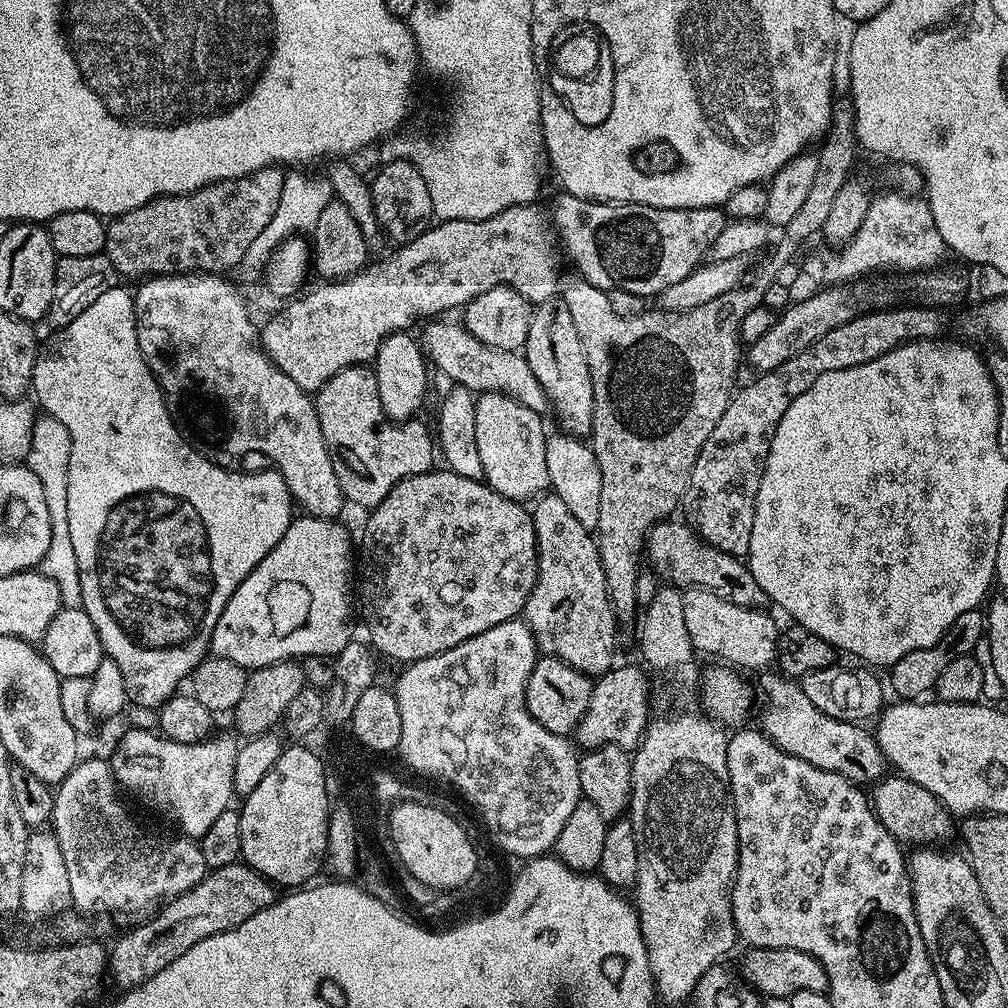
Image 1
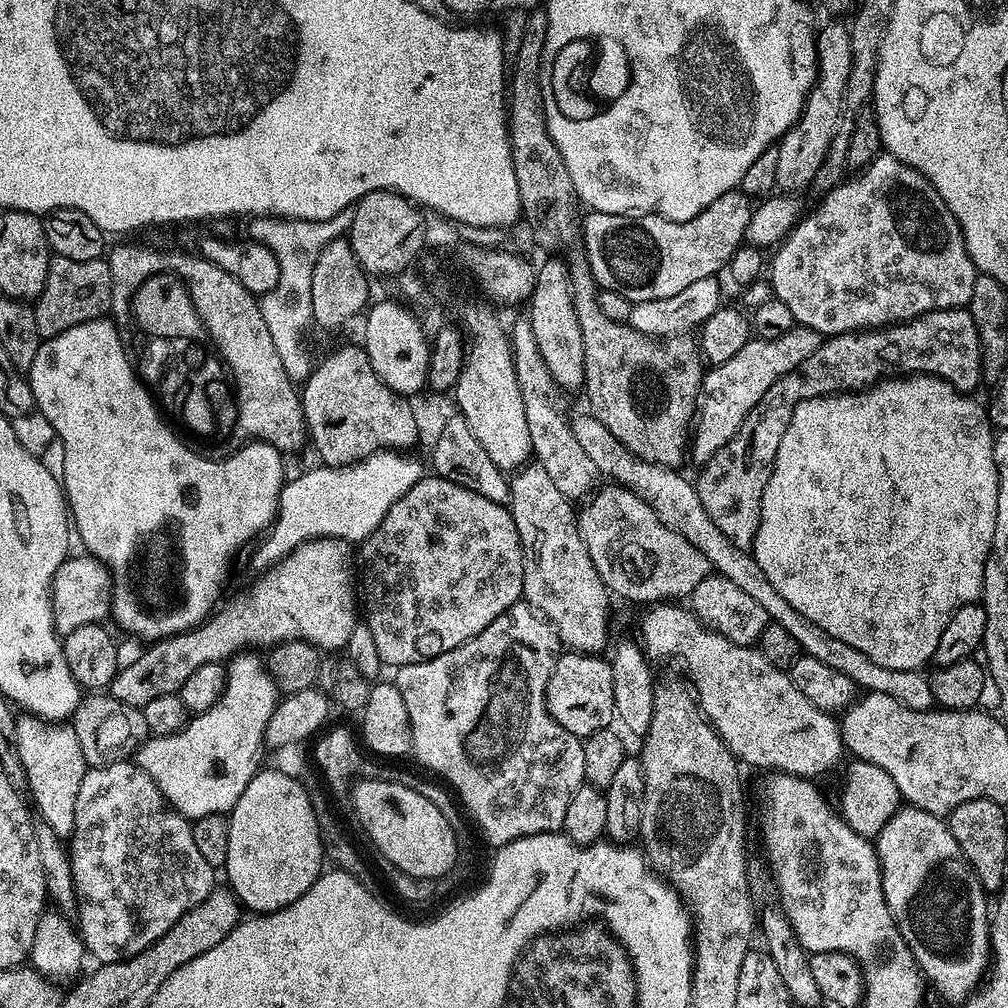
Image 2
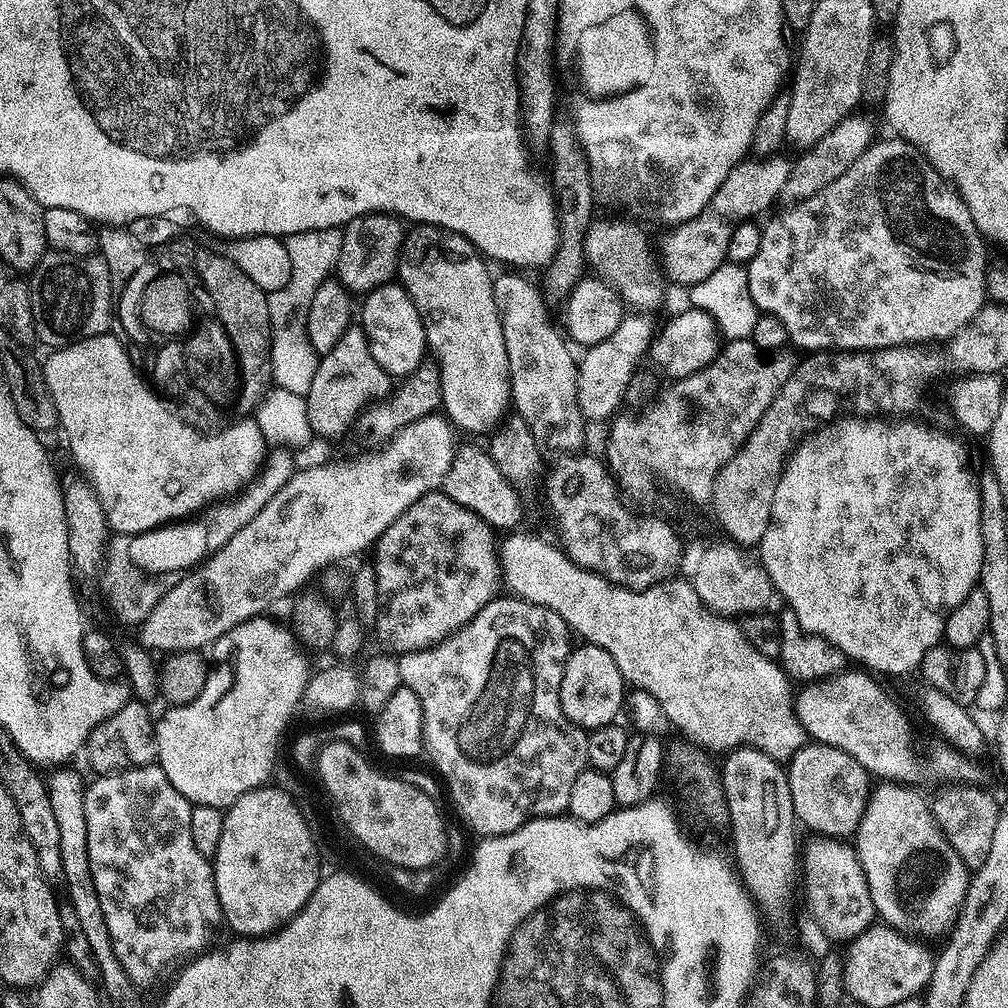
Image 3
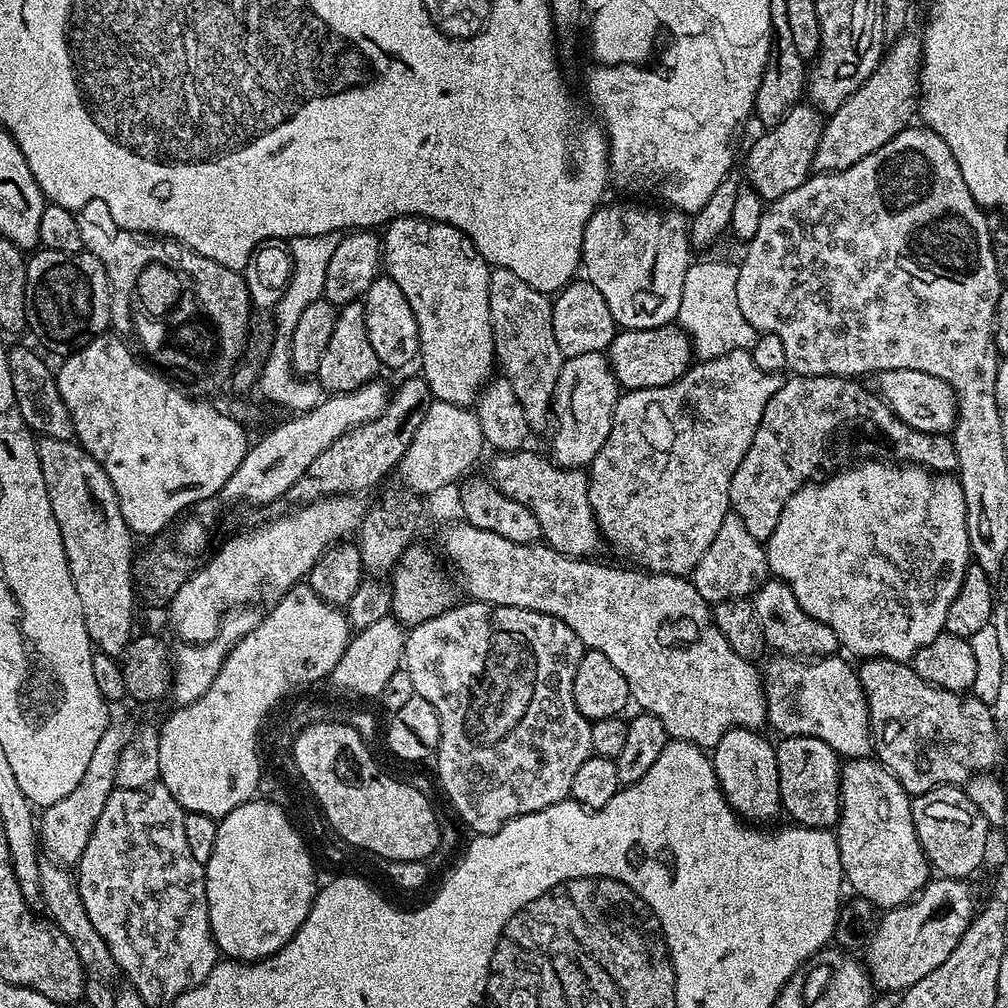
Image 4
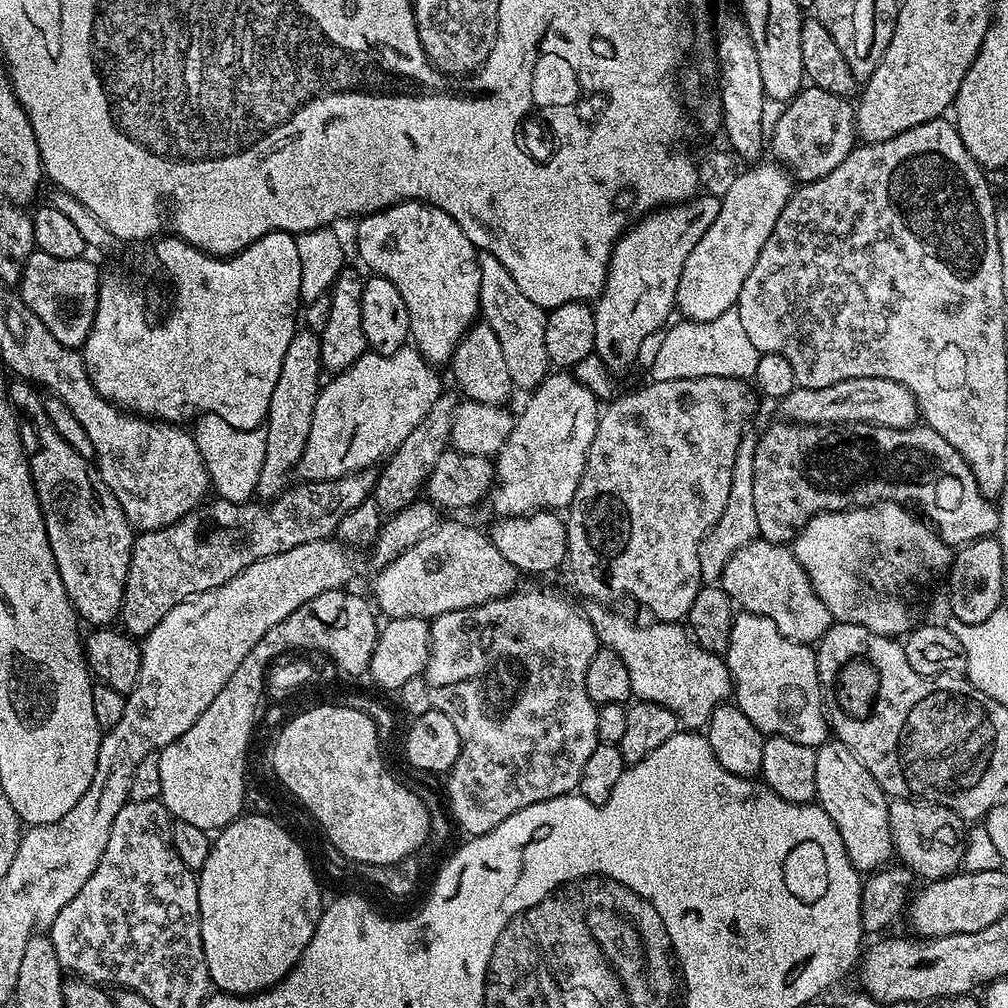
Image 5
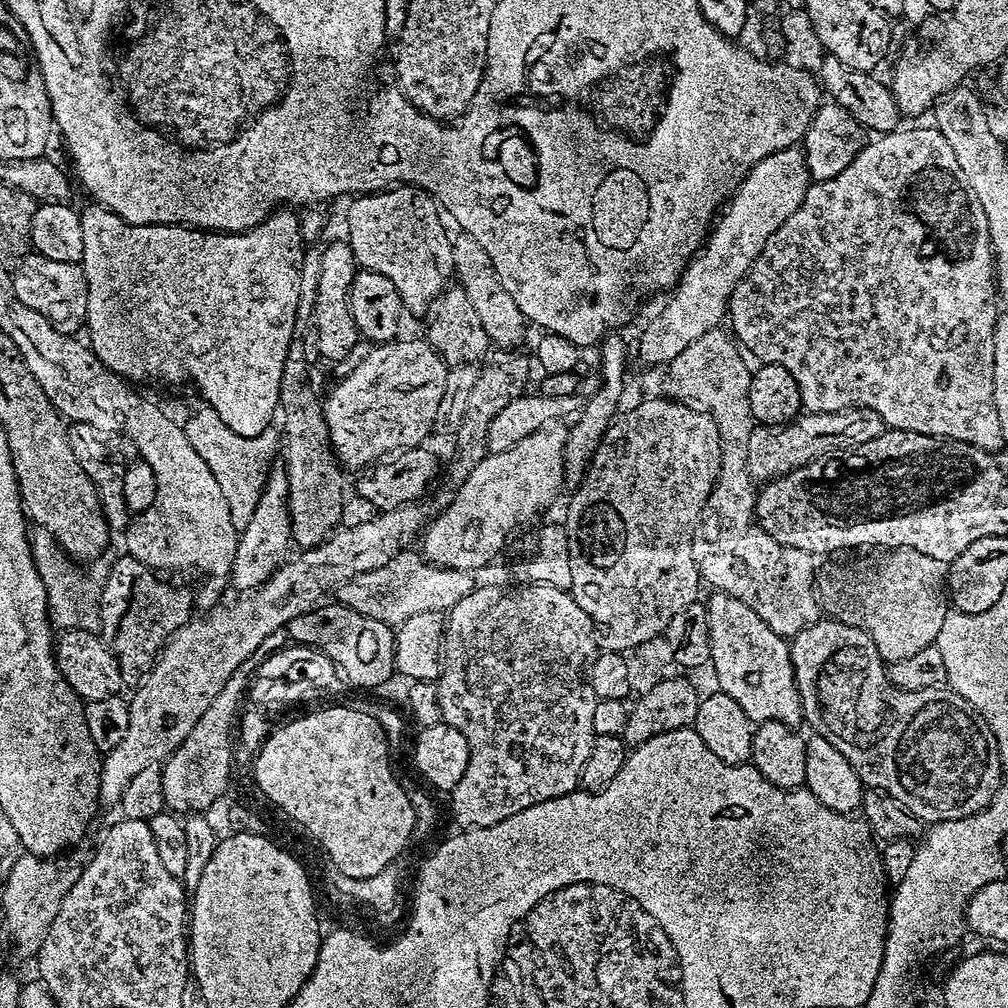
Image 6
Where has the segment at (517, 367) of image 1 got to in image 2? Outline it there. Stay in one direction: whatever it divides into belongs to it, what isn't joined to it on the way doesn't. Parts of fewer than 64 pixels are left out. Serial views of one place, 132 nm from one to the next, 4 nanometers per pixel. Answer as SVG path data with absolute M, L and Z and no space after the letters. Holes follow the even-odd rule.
M573 415L571 422L574 438L578 438L582 450L590 457L590 462L594 462L597 473L601 477L608 476L604 478L638 494L642 502L646 502L656 511L662 523L682 534L694 546L698 546L698 550L706 554L706 558L719 575L730 578L734 586L746 590L746 594L750 594L750 598L754 598L754 602L759 602L766 610L773 623L785 627L793 635L805 655L817 658L818 662L843 672L855 682L857 687L869 692L884 693L907 708L929 711L933 707L935 703L933 691L930 690L929 679L925 673L918 670L893 670L887 669L886 666L879 666L878 663L867 658L866 654L854 649L854 646L839 641L834 635L815 625L804 614L798 613L798 610L795 610L794 606L791 606L790 602L787 602L786 598L783 598L782 594L771 585L766 574L762 574L762 566L758 566L756 557L751 551L734 546L730 538L726 538L726 534L722 534L722 530L714 526L710 514L706 514L706 506L702 506L702 498L698 498L695 483L691 479L687 480L680 470L638 458L630 450L626 450L626 446L622 446L620 440L614 438L614 434L610 434L610 430L606 430L606 426L602 426L602 422L598 422L596 416Z

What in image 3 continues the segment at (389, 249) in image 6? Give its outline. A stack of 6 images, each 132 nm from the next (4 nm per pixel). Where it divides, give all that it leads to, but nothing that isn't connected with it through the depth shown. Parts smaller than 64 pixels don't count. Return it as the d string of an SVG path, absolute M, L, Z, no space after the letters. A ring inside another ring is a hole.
M439 234L433 240L428 240L425 244L420 244L420 240L416 236L409 235L404 241L404 249L400 252L400 267L398 269L399 283L404 285L408 291L409 298L414 302L414 306L418 310L418 314L424 323L424 338L427 347L430 349L431 355L434 357L442 374L442 412L445 417L457 429L460 428L464 432L485 432L491 434L500 427L502 421L509 415L510 405L512 403L512 371L508 369L508 359L506 358L506 338L502 338L502 322L500 321L500 311L496 305L494 298L494 290L492 282L493 273L488 273L489 265L486 263L485 257L476 251L476 247L462 236L455 234Z

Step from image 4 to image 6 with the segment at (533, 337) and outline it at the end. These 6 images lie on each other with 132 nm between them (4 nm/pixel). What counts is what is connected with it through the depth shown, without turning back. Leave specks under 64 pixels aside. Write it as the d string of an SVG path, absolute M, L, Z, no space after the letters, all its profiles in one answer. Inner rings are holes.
M467 234L457 235L452 249L459 287L464 289L466 298L474 302L474 310L478 310L478 318L482 318L491 343L501 349L519 349L519 344L524 340L526 319L511 290L501 282L499 272L490 262L490 254L486 254L486 250L482 250L482 246L478 246L478 242L474 242L474 238Z

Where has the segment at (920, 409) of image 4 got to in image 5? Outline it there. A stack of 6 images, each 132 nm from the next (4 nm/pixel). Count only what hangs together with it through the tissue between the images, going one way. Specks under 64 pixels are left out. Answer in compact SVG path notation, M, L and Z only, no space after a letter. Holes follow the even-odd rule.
M850 378L842 382L834 382L825 388L801 388L792 389L789 396L779 401L778 408L785 421L788 422L811 422L821 426L855 426L858 424L870 424L879 426L884 430L890 428L910 428L917 423L920 416L920 408L916 405L914 394L906 390L898 382L890 382L890 378Z

